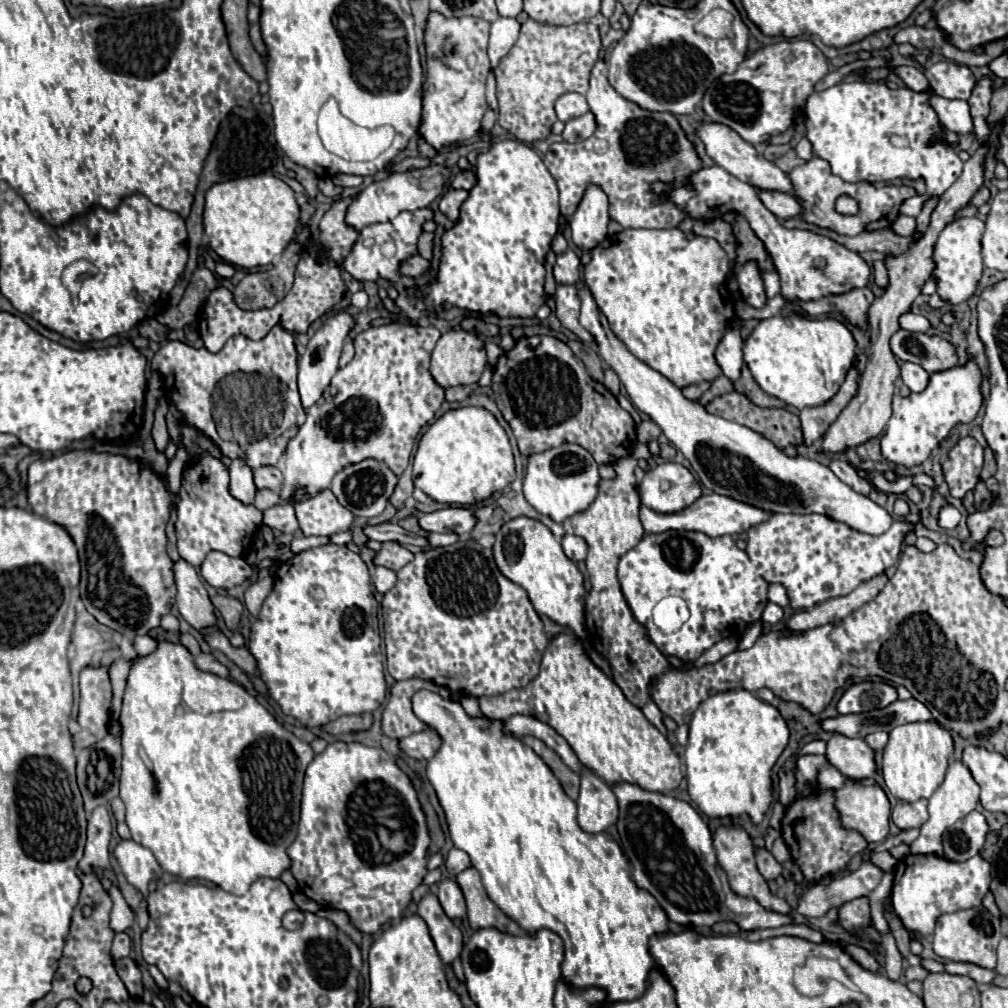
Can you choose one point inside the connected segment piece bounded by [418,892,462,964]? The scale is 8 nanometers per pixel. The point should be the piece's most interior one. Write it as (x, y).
(448, 939)

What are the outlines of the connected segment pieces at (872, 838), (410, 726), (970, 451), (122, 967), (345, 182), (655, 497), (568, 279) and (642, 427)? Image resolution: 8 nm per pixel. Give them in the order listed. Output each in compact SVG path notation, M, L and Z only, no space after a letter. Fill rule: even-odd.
M848 782L836 790L836 808L842 824L858 830L868 842L882 842L890 828L890 800L886 792L876 786L862 786Z
M412 680L394 682L386 708L382 712L382 732L390 738L406 738L412 732L426 730L426 724L412 712Z
M972 436L958 440L958 444L950 450L946 462L942 464L942 474L952 498L964 498L964 494L976 486L982 464L982 446Z
M122 958L116 962L116 972L120 976L120 980L124 982L126 990L130 992L132 998L140 998L142 996L142 976L140 976L140 970L136 966L134 960L130 958Z
M336 174L332 180L334 180L336 186L342 186L342 188L352 188L352 186L362 184L362 178L354 176L354 174Z
M660 462L650 468L640 484L640 500L658 514L680 512L700 498L700 484L678 462Z
M568 250L566 254L558 256L554 264L554 280L556 284L576 284L578 278L580 278L580 260L572 250Z
M642 420L636 430L638 430L638 440L644 442L644 444L648 444L652 440L658 440L658 436L662 434L660 428L652 420Z

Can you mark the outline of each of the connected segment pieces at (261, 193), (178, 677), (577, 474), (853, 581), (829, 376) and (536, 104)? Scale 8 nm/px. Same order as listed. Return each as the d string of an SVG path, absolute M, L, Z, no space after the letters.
M272 174L218 182L206 192L204 228L210 248L220 258L240 268L270 264L294 238L298 220L300 208L292 188Z
M160 642L156 652L152 652L150 656L136 658L132 664L128 684L126 684L124 704L120 712L120 724L122 724L122 748L124 748L120 798L126 804L126 824L132 832L132 840L150 848L156 862L160 864L164 872L180 876L184 880L194 878L208 880L230 894L242 896L248 892L250 884L256 882L258 878L280 878L280 874L290 868L290 858L286 854L286 848L296 838L296 828L298 828L298 818L300 818L302 778L310 760L314 758L314 752L310 744L298 740L292 732L284 730L282 724L278 724L274 716L254 696L250 696L240 684L228 678L218 678L214 674L198 670L192 664L192 654L182 644Z
M562 444L528 458L528 468L524 476L524 496L528 504L540 514L552 518L554 522L564 522L566 518L584 512L598 496L598 464L580 444Z
M778 514L778 516L772 516L768 522L752 526L748 530L746 554L750 556L752 564L758 568L758 574L766 582L770 582L770 584L778 582L786 588L788 598L790 598L790 606L794 610L806 610L806 608L812 608L814 604L820 604L828 598L850 594L860 582L870 580L882 572L886 572L898 560L904 536L913 530L913 524L901 519L894 521L889 530L882 536L870 536L870 534L858 532L858 530L854 530L842 522L830 520L828 516Z
M778 314L760 320L746 338L744 362L764 392L802 410L804 406L824 404L838 392L854 362L854 346L856 342L850 330L838 320L810 320L800 314Z
M528 18L520 28L516 44L494 68L496 96L500 104L498 124L520 142L532 144L546 140L552 134L552 124L558 120L554 102L566 92L584 94L588 90L590 70L600 56L600 48L600 32L590 22L552 26Z

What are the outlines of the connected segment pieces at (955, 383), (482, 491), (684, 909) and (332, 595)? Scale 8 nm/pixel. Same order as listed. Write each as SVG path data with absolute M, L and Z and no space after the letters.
M970 360L966 366L954 366L950 370L932 374L930 384L918 394L910 394L906 398L896 394L892 400L894 412L888 420L884 436L880 438L882 458L904 468L922 464L958 422L972 422L976 418L982 406L980 380L982 372L976 362Z
M480 406L448 410L420 438L412 462L414 486L442 504L472 506L506 488L514 476L514 456L506 430Z
M612 784L620 804L618 832L622 848L632 866L632 880L648 890L668 918L682 926L712 926L720 920L732 920L742 930L778 928L792 924L790 914L770 912L754 898L742 898L728 886L726 874L718 868L712 848L712 834L702 816L684 800L668 794L642 790L638 784Z
M318 546L318 548L310 548L306 552L296 554L294 558L286 560L278 572L276 572L276 584L274 590L270 592L270 596L266 598L256 624L252 624L250 630L250 642L248 648L252 652L252 656L256 658L258 664L258 674L264 680L270 698L282 708L284 714L298 718L306 728L318 728L326 722L332 722L344 714L364 714L364 712L374 712L386 696L386 680L384 680L384 666L382 666L382 652L380 652L380 632L378 632L378 604L376 598L372 596L372 586L370 586L370 574L368 568L364 564L364 560L360 558L360 554L348 550L346 546Z

